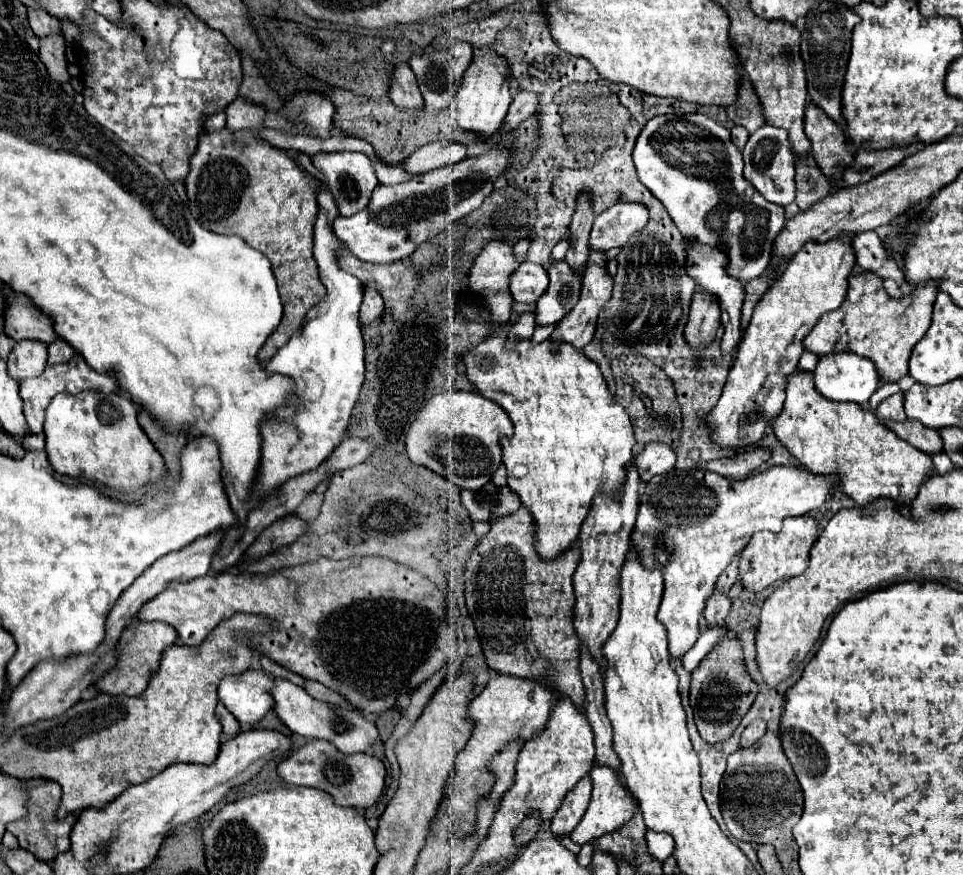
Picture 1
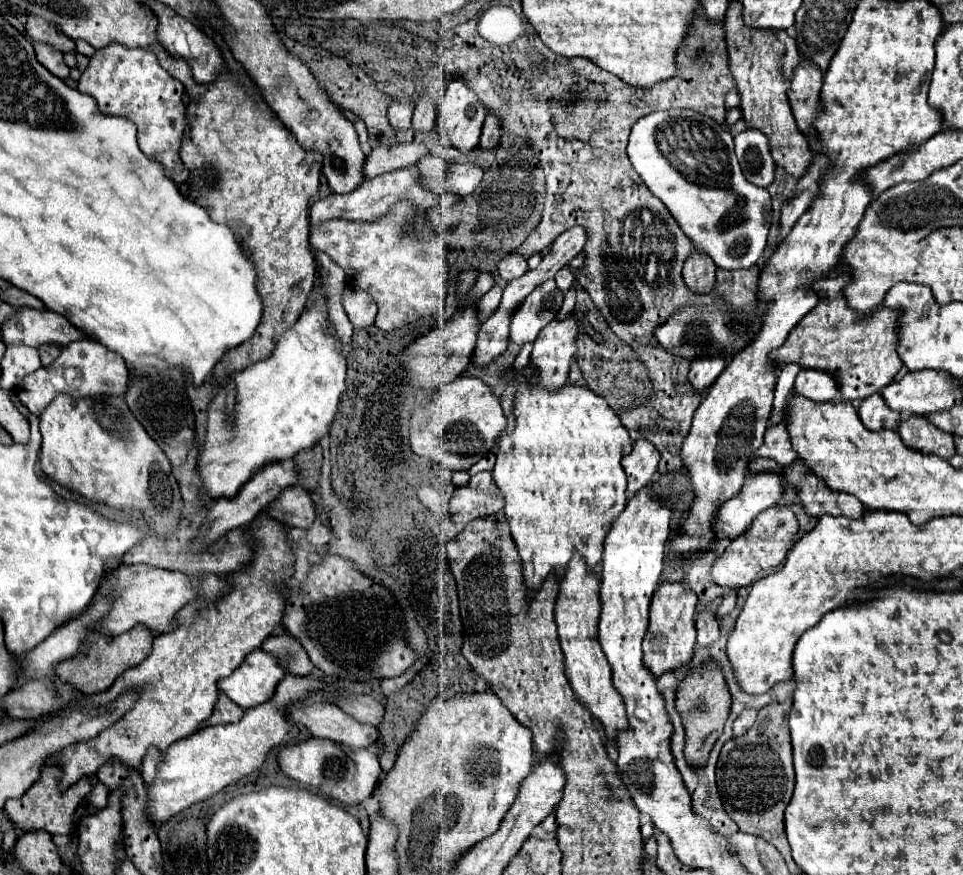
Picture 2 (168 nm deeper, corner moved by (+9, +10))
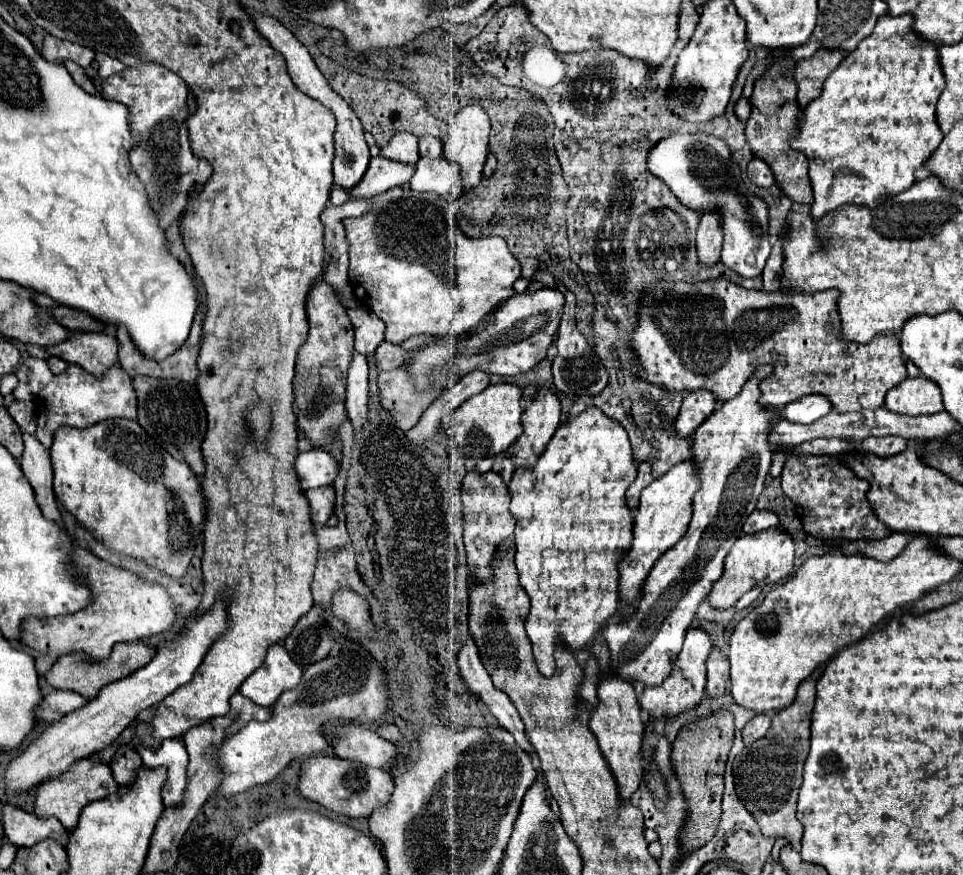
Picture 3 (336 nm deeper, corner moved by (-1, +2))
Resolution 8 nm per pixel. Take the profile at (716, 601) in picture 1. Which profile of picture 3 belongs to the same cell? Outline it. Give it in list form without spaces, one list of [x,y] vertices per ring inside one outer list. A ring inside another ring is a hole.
[[[713,647],[707,657],[707,693],[721,695],[729,685],[729,661],[727,655]]]

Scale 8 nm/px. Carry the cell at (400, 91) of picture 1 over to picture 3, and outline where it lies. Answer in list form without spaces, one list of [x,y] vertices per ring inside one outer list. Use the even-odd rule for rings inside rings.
[[[399,131],[393,135],[387,147],[381,149],[381,155],[393,161],[401,163],[417,163],[419,161],[419,149],[417,149],[417,137],[407,131]]]

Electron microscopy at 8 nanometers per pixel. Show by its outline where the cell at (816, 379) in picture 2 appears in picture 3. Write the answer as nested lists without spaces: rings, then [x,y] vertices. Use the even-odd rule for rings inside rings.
[[[809,395],[789,403],[779,415],[791,423],[813,423],[831,411],[831,401],[825,395]]]

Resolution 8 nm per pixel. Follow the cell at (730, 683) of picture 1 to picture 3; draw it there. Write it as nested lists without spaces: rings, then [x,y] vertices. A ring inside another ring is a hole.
[[[715,711],[709,717],[701,717],[693,725],[685,725],[673,741],[673,767],[681,781],[683,793],[689,801],[689,821],[685,823],[681,843],[685,849],[695,849],[713,837],[721,817],[721,795],[723,795],[723,771],[725,761],[733,745],[733,713]]]

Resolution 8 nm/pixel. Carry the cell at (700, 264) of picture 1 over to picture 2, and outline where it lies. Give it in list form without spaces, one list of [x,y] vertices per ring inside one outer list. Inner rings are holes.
[[[711,357],[707,361],[695,361],[689,371],[689,383],[695,391],[703,393],[709,385],[715,383],[715,379],[721,375],[725,369],[723,357]]]

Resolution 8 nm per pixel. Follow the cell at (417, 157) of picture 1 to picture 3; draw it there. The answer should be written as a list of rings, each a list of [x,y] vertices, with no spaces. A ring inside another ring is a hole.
[[[373,157],[369,163],[369,169],[357,189],[351,189],[353,197],[375,197],[379,193],[385,193],[393,187],[409,183],[409,179],[415,173],[415,165],[405,165],[399,161],[391,161],[385,157]]]

